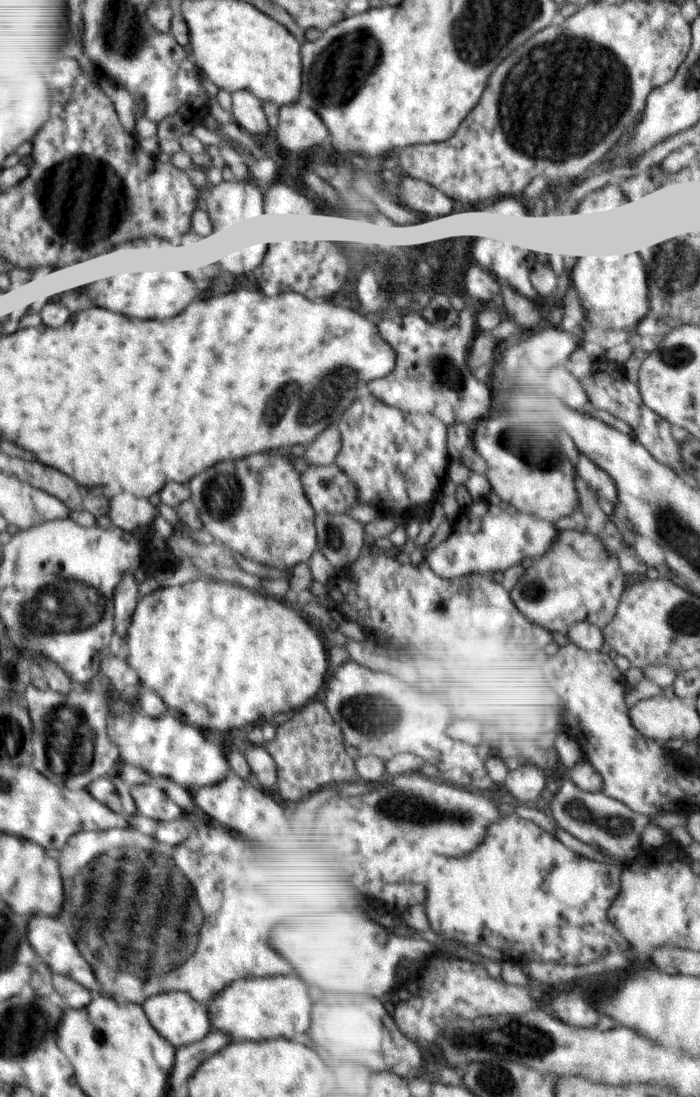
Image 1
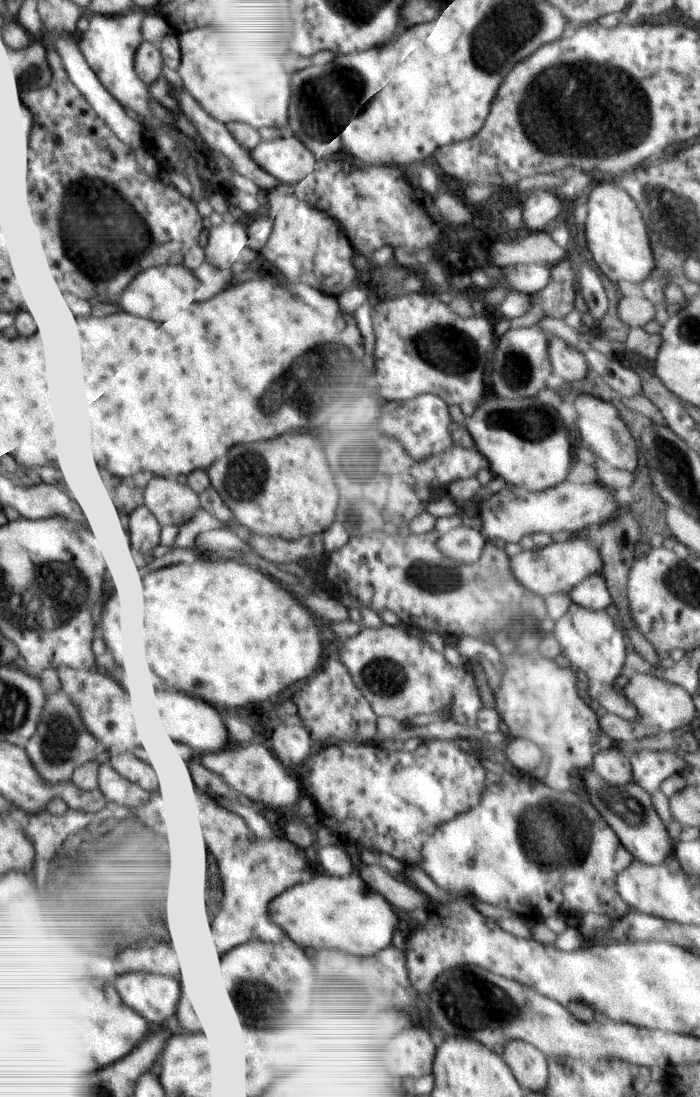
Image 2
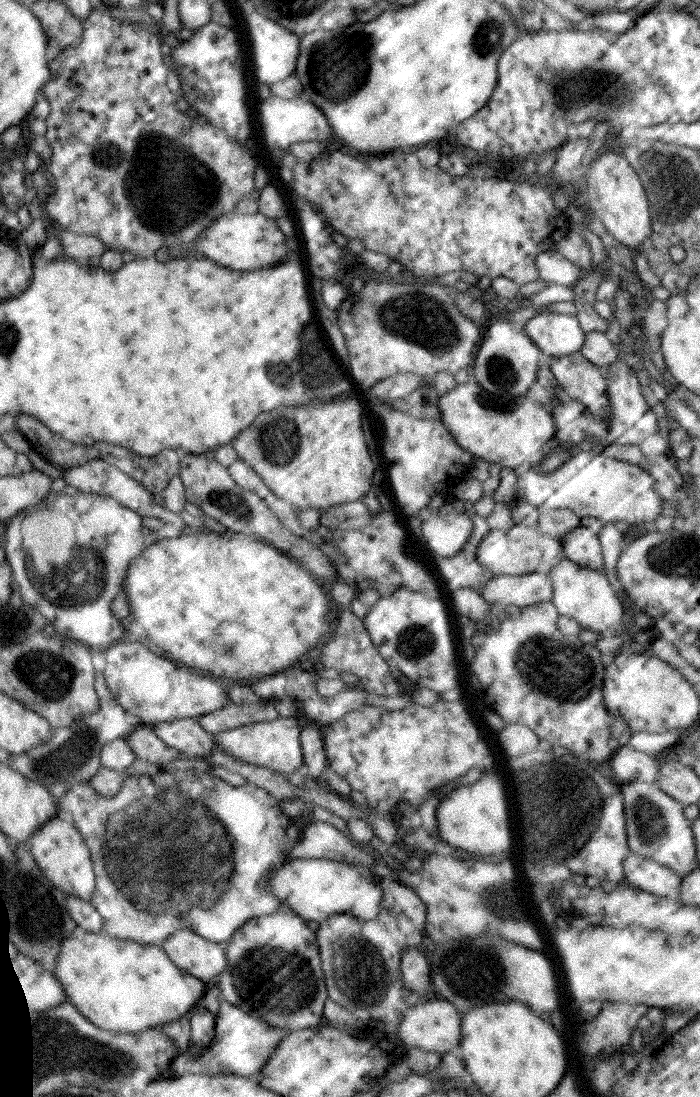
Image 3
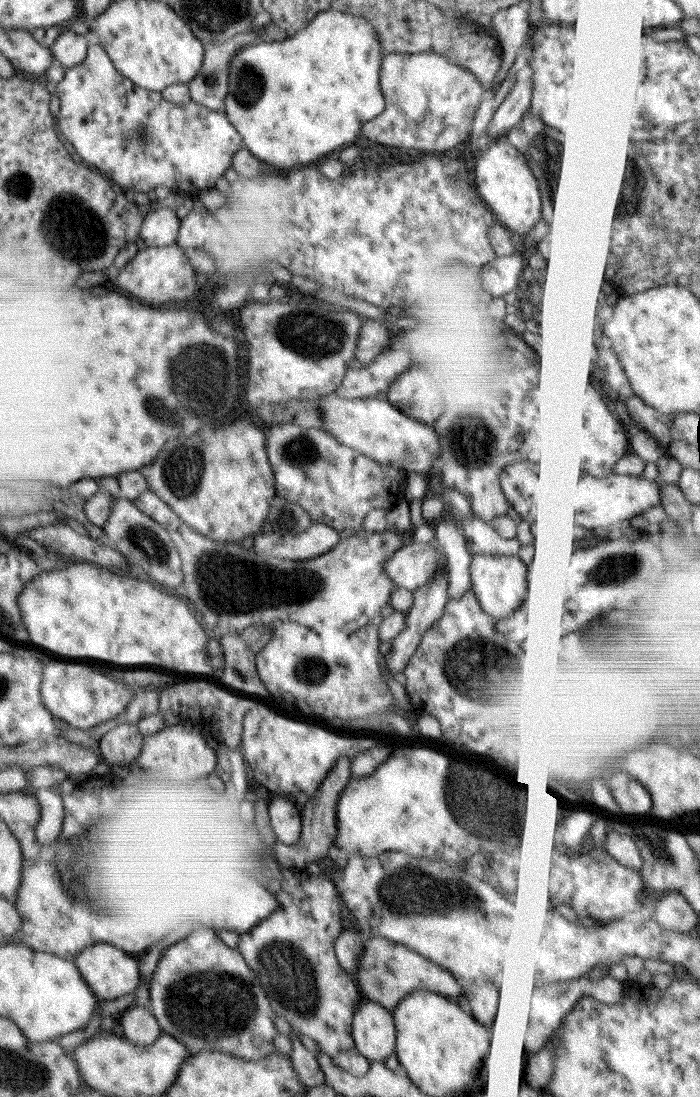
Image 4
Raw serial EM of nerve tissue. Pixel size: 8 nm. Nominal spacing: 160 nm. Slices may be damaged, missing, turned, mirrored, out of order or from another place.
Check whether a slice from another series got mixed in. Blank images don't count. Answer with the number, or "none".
none

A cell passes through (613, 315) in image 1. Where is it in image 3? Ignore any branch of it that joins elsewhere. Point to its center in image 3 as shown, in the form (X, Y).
(615, 193)

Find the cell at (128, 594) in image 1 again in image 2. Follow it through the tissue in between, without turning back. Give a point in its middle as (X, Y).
(144, 530)

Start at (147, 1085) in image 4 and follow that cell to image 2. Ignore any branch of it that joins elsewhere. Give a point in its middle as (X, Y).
(205, 1068)

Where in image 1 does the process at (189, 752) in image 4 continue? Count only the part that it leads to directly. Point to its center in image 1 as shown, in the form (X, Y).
(250, 812)

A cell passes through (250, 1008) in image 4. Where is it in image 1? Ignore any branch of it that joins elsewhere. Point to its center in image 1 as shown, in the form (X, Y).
(248, 1010)

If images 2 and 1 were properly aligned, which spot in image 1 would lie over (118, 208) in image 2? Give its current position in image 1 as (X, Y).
(114, 186)

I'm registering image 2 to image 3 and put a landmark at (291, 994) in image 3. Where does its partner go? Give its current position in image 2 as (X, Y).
(262, 1027)

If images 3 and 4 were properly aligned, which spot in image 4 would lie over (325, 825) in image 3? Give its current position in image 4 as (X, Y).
(258, 828)

